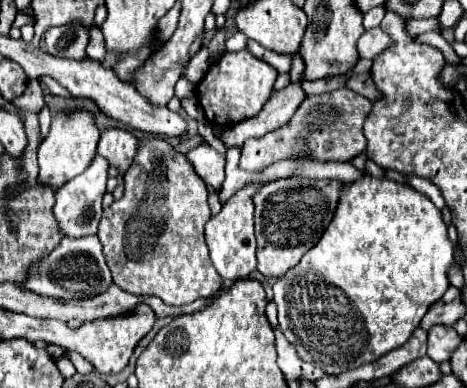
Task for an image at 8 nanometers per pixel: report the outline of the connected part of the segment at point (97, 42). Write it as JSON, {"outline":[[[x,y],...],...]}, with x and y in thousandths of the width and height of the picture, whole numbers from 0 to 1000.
{"outline":[[[208,67],[191,77],[191,113],[186,113],[186,144],[199,155],[221,155],[225,119],[221,119],[221,88]]]}

